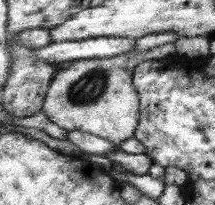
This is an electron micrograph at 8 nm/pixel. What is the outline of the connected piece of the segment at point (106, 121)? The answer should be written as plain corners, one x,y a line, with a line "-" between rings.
165,43
143,53
133,52
133,55
129,55
127,52
111,58
72,62
54,75
40,112
65,131
83,131
106,139
118,148
138,128
138,93
133,87
135,67
142,62
160,60
175,53
174,47
172,43

